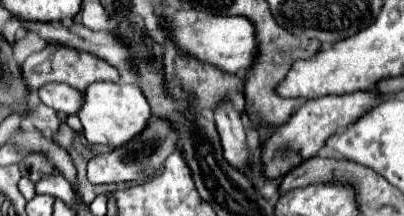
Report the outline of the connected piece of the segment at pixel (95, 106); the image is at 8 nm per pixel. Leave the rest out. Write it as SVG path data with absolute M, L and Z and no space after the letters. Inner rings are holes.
M93 82L83 92L83 108L79 110L79 120L85 130L85 138L91 144L107 144L119 146L135 138L145 126L151 116L149 102L139 86L129 84L113 84L113 82Z

